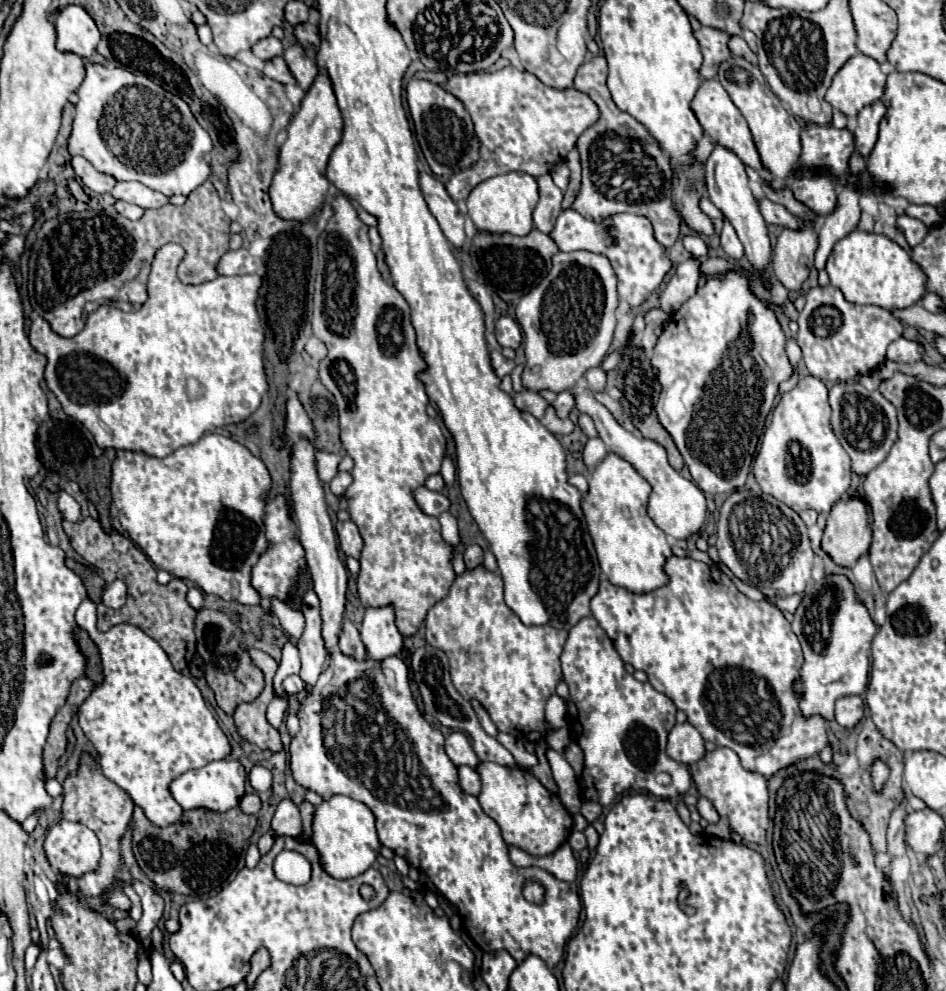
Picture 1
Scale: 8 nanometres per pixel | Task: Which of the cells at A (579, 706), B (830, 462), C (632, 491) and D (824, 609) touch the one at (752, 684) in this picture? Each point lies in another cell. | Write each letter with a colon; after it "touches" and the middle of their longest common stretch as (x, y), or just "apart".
A: touches (609, 637)
B: apart
C: touches (648, 591)
D: touches (802, 663)

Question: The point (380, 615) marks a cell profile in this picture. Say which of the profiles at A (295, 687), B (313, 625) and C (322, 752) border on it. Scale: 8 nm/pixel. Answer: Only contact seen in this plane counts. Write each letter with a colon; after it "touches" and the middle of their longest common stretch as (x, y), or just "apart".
A: apart
B: apart
C: touches (384, 659)

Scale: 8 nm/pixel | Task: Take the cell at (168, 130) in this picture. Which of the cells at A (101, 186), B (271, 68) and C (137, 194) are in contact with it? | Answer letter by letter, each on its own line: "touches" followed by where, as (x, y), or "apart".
A: touches (95, 166)
B: apart
C: touches (145, 185)

